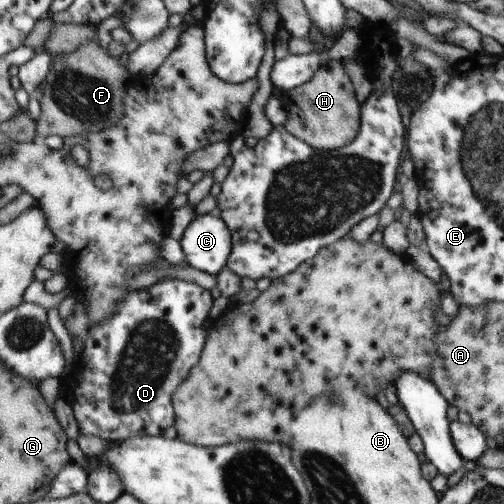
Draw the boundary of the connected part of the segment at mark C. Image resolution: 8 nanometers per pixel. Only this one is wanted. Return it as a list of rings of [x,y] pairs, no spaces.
[[[218,214],[195,215],[179,241],[188,265],[217,277],[233,252],[230,226]]]

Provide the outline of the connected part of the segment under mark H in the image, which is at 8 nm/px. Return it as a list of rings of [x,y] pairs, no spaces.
[[[327,60],[306,84],[287,92],[289,119],[285,128],[300,140],[318,150],[339,150],[351,144],[358,135],[359,104],[355,100],[351,78],[341,60]]]

